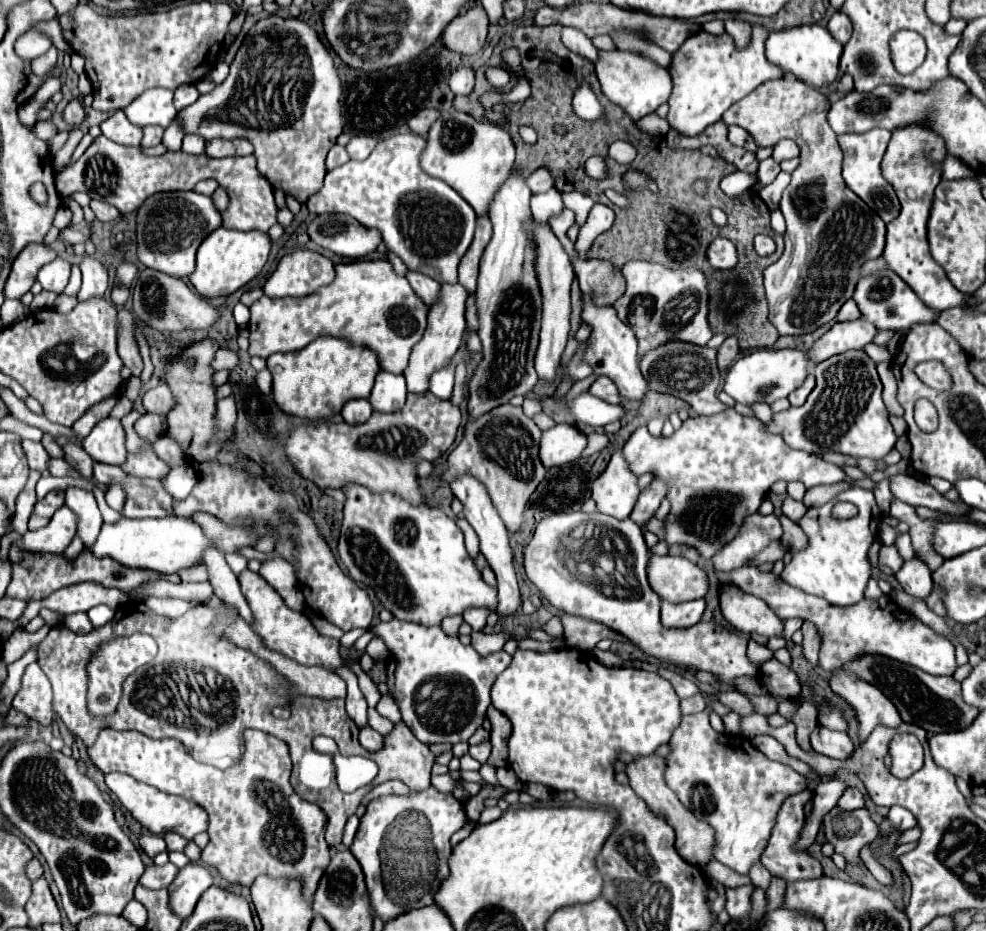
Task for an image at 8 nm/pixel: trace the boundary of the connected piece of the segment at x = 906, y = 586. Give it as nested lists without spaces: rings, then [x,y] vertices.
[[[918,556],[914,560],[906,562],[896,572],[896,580],[900,582],[902,590],[908,596],[914,596],[918,600],[928,598],[932,592],[932,572],[928,570],[928,566]]]

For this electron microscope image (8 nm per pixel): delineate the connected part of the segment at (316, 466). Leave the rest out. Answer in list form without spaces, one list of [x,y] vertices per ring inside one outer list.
[[[432,392],[420,396],[408,394],[408,400],[402,410],[392,414],[374,412],[372,418],[360,426],[348,426],[346,422],[318,422],[318,424],[298,426],[292,430],[292,436],[286,442],[286,454],[296,466],[296,470],[300,470],[304,478],[316,482],[316,486],[320,486],[322,490],[324,488],[340,490],[346,484],[360,484],[372,490],[374,494],[392,492],[410,502],[412,506],[420,506],[422,502],[426,502],[426,496],[420,490],[416,466],[420,460],[434,462],[436,458],[440,458],[452,446],[458,426],[460,426],[460,410],[452,402],[440,400]]]

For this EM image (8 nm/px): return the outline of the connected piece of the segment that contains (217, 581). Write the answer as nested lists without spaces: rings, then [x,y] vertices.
[[[208,550],[204,554],[206,558],[206,564],[208,564],[208,572],[210,572],[210,584],[214,586],[214,594],[226,602],[226,604],[234,604],[238,610],[240,610],[240,616],[252,624],[254,616],[252,616],[252,610],[248,606],[248,602],[244,600],[242,592],[240,592],[240,586],[238,586],[238,578],[234,576],[234,572],[228,568],[226,560],[222,558],[220,552],[216,550]]]

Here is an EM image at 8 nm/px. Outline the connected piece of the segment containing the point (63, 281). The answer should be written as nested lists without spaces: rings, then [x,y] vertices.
[[[56,258],[54,262],[42,266],[38,272],[38,282],[42,284],[42,288],[56,294],[60,294],[66,288],[68,278],[70,278],[70,262],[62,258]]]

